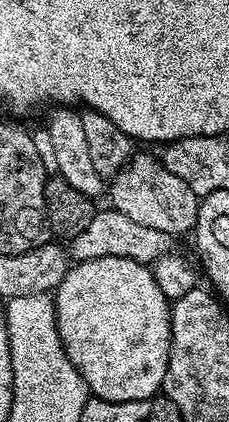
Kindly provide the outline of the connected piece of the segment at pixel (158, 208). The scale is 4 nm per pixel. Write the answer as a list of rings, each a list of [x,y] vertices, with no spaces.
[[[138,151],[108,181],[107,200],[119,214],[127,214],[142,226],[152,226],[163,230],[163,234],[180,237],[180,232],[192,233],[197,225],[197,206],[199,197],[187,186],[187,182],[175,178],[171,170],[161,165],[160,159],[149,152]]]

